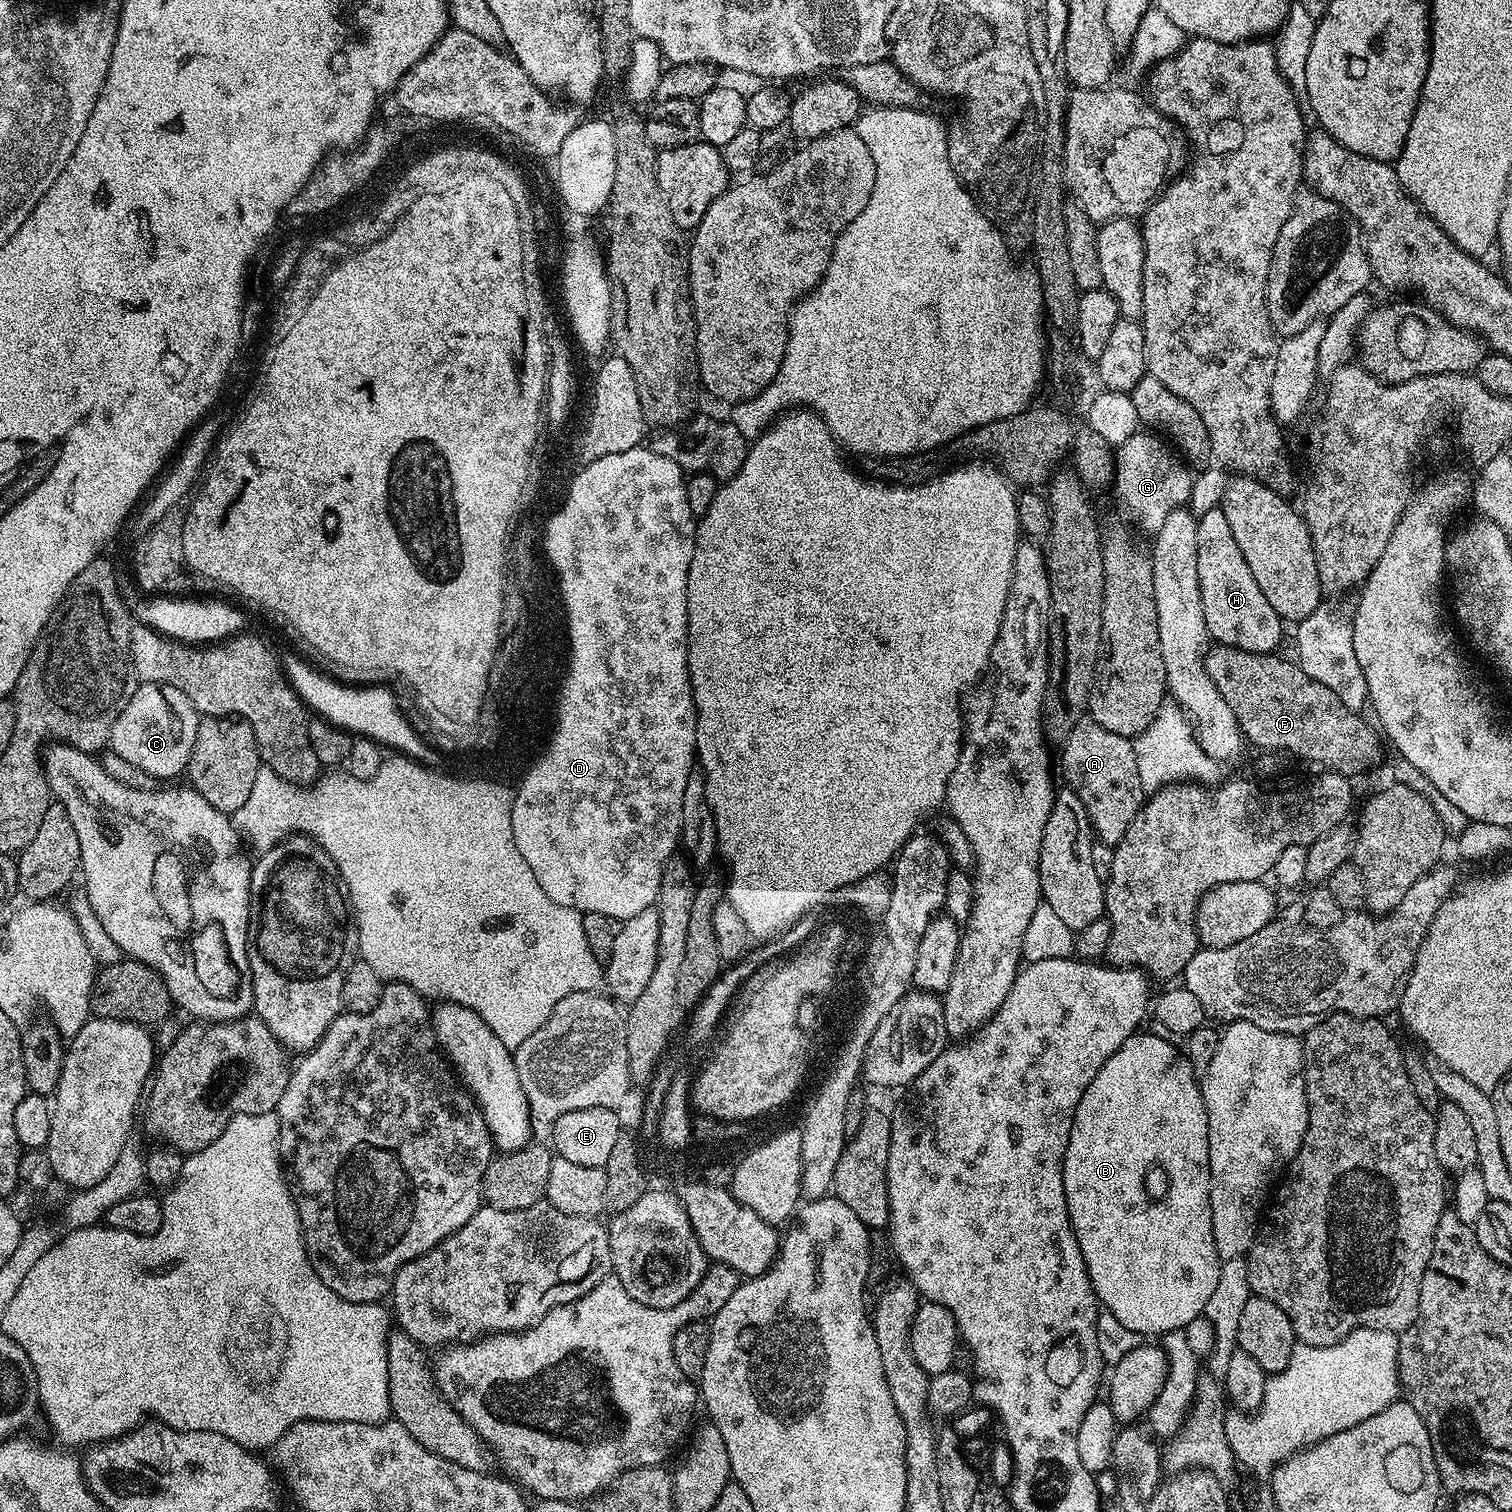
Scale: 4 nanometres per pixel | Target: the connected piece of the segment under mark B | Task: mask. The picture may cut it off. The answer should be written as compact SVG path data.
M1141 1031L1132 1036L1116 1053L1104 1063L1094 1074L1094 1082L1086 1086L1086 1094L1082 1094L1082 1102L1074 1110L1070 1142L1064 1155L1064 1189L1066 1190L1066 1206L1070 1214L1070 1222L1074 1234L1078 1238L1078 1246L1082 1250L1082 1258L1086 1262L1086 1270L1090 1282L1096 1291L1096 1299L1103 1311L1114 1314L1122 1326L1139 1332L1141 1337L1159 1337L1168 1331L1178 1331L1202 1316L1206 1302L1217 1285L1221 1258L1214 1246L1214 1230L1210 1214L1210 1142L1208 1141L1208 1115L1204 1105L1204 1093L1198 1073L1192 1069L1183 1051L1176 1048L1168 1040L1160 1036L1151 1036Z

